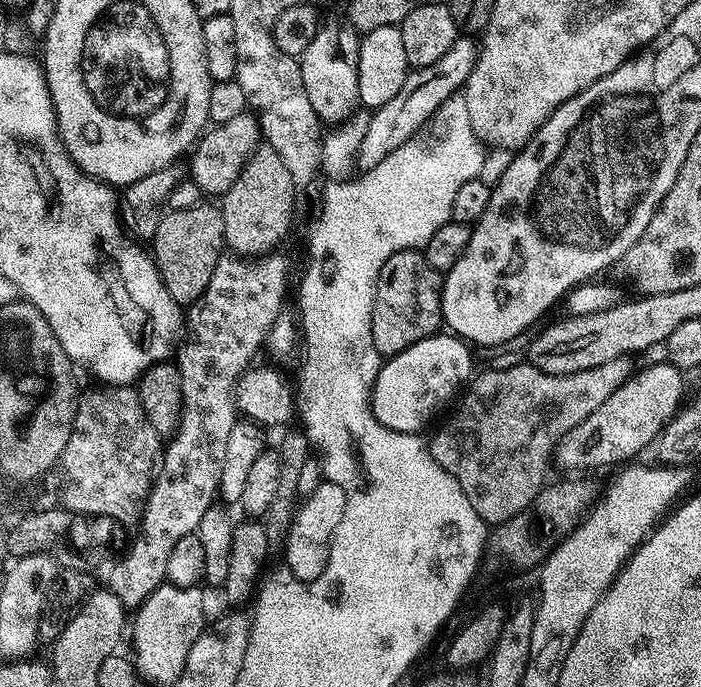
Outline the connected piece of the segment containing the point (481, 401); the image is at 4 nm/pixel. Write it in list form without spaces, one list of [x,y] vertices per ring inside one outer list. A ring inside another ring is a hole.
[[[619,356],[611,362],[604,362],[602,366],[594,366],[590,370],[580,370],[578,374],[546,374],[542,370],[538,370],[533,364],[521,362],[513,368],[496,368],[493,372],[484,372],[480,377],[477,375],[475,379],[467,385],[466,391],[459,397],[460,405],[456,408],[456,413],[433,434],[430,439],[430,451],[434,462],[439,468],[444,470],[446,474],[450,474],[458,482],[458,486],[462,486],[462,494],[466,494],[466,498],[470,498],[470,506],[474,506],[474,510],[478,512],[478,518],[482,518],[485,524],[495,526],[497,524],[505,524],[510,518],[514,518],[522,510],[526,510],[530,506],[530,502],[534,502],[534,498],[546,486],[549,479],[548,467],[553,467],[554,453],[560,440],[569,432],[574,430],[574,426],[578,426],[578,422],[582,422],[586,418],[590,418],[590,414],[594,414],[594,410],[598,410],[598,406],[602,406],[602,402],[606,402],[606,398],[610,398],[610,394],[614,394],[614,390],[618,390],[618,386],[622,386],[634,374],[633,357]]]

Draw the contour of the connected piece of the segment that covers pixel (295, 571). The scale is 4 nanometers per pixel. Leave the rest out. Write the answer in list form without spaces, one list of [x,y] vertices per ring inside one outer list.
[[[321,482],[312,493],[305,495],[300,509],[295,509],[294,515],[283,537],[284,560],[292,578],[301,581],[317,580],[326,570],[328,551],[332,545],[334,530],[338,530],[338,522],[342,522],[342,510],[346,510],[346,494],[342,486],[334,486]]]

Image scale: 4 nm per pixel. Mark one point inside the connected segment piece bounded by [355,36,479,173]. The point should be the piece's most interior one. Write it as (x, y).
(389, 127)

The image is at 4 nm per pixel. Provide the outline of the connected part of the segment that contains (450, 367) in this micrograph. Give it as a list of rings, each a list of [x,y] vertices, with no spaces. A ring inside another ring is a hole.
[[[439,332],[414,346],[407,347],[398,355],[389,357],[380,367],[376,380],[372,385],[372,403],[370,405],[372,415],[377,423],[384,428],[392,429],[398,433],[419,433],[430,420],[452,398],[453,400],[461,393],[461,390],[471,381],[472,354],[468,342],[461,340],[449,332]]]

